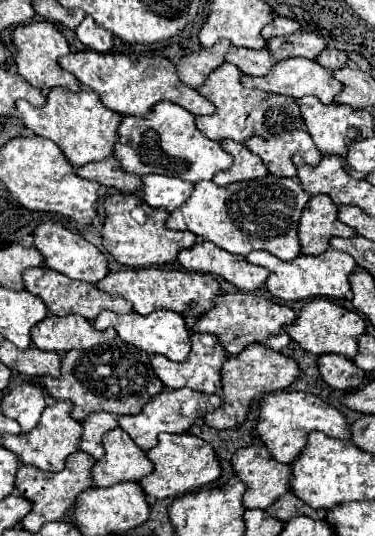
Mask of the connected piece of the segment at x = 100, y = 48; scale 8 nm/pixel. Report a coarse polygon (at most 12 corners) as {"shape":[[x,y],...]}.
{"shape":[[91,16],[75,28],[77,38],[95,52],[113,48],[113,34]]}

